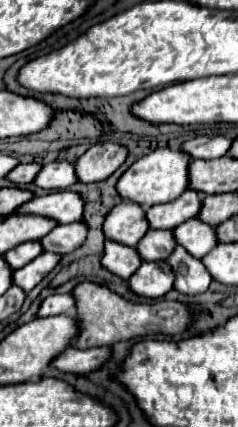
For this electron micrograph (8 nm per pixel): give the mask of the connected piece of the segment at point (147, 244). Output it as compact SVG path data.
M149 230L137 244L137 252L143 260L167 260L175 246L173 230Z

